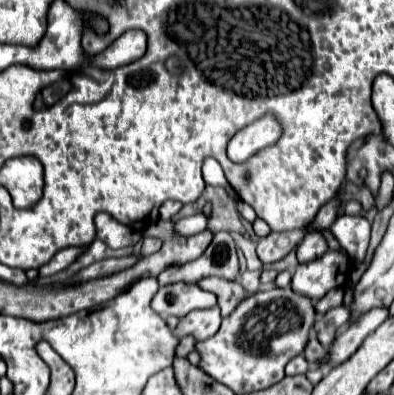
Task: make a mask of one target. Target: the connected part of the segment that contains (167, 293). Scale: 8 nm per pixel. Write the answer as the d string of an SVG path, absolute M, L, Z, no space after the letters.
M171 284L159 288L155 298L151 300L151 308L161 316L185 316L191 310L213 308L217 304L217 296L213 292L201 290L197 284Z

